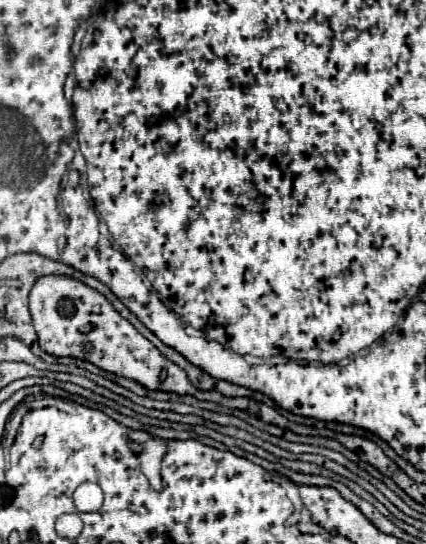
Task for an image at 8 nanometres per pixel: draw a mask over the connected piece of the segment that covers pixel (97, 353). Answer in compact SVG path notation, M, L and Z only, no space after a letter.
M43 276L29 294L29 310L39 336L39 346L51 356L71 356L87 360L107 372L131 378L149 390L175 394L191 394L199 400L211 400L227 408L249 410L249 398L227 398L219 392L197 390L187 374L169 358L165 358L145 336L141 336L129 320L125 320L109 300L97 290L69 276Z

